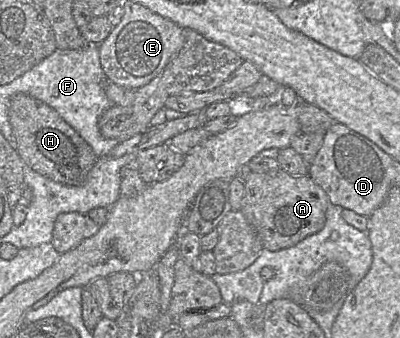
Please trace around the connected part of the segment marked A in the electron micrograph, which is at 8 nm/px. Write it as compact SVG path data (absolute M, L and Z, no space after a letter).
M278 168L266 173L250 172L244 182L245 190L240 211L256 231L262 246L278 251L296 245L305 237L319 232L326 222L326 210L330 205L326 192L309 175L292 176Z

